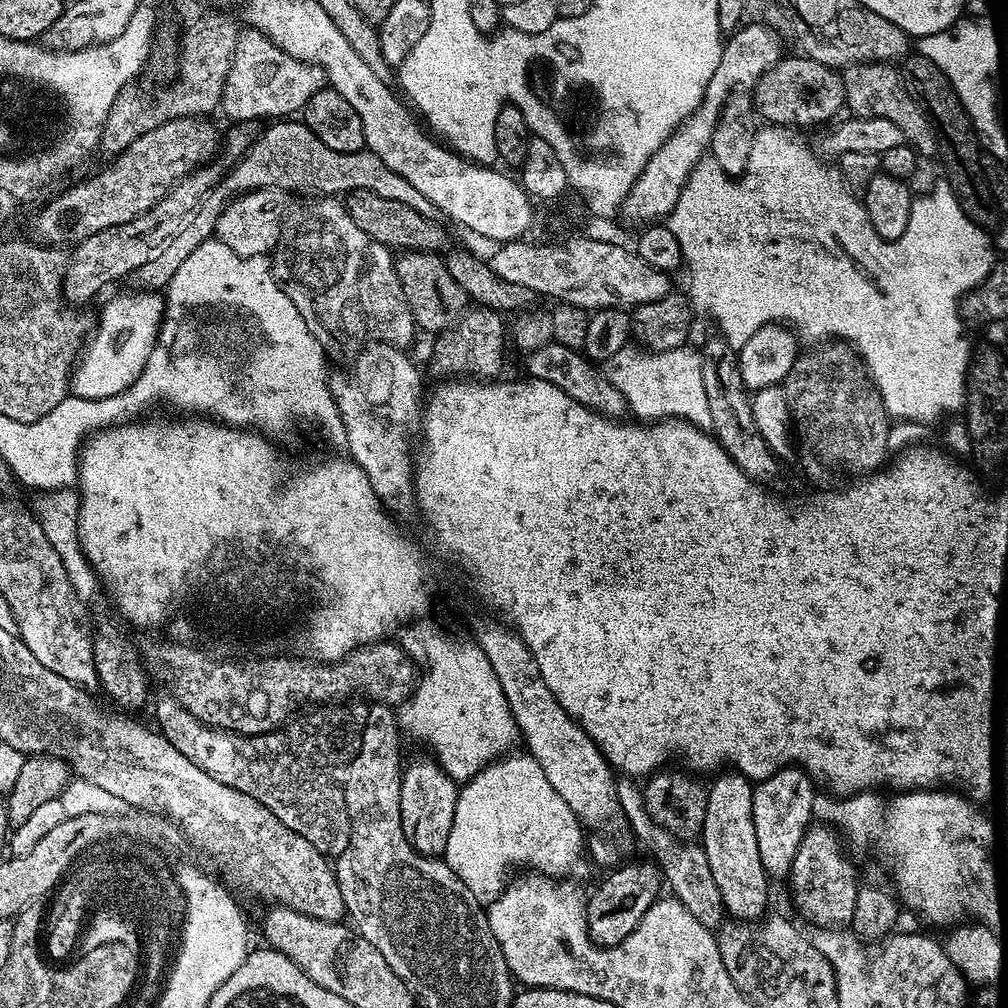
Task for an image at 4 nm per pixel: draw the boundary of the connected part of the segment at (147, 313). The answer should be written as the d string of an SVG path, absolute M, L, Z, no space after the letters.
M140 290L140 293L122 294L110 299L104 306L100 316L98 328L91 340L85 343L85 350L82 358L75 365L70 376L70 390L75 396L92 400L104 400L118 393L122 393L138 378L141 370L146 364L146 360L158 338L162 315L164 315L163 297L150 290Z

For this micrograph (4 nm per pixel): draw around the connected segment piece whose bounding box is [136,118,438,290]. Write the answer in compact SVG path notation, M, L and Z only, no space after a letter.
M280 118L272 124L260 137L253 139L247 151L235 161L232 169L223 173L222 179L215 187L209 189L201 198L200 204L182 220L178 231L162 242L159 250L144 263L136 273L143 287L160 290L168 285L168 281L180 264L207 240L213 239L216 229L216 218L228 204L230 198L257 188L309 188L312 194L323 194L328 198L336 198L341 194L366 190L370 194L378 194L378 198L390 198L394 202L402 202L428 220L436 220L438 213L430 201L422 198L416 190L407 184L402 177L394 174L380 161L374 153L367 150L359 152L339 152L330 150L299 119Z

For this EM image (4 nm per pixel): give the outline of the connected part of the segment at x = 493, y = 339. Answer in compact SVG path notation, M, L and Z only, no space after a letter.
M473 307L465 309L447 328L439 333L439 336L435 339L437 340L432 346L432 352L428 358L428 368L436 376L436 378L450 378L450 377L472 377L480 380L487 378L496 378L501 375L502 362L499 359L502 354L502 340L504 344L504 339L506 336L506 326L505 323L502 324L504 320L503 315L494 310L485 309L483 307Z

